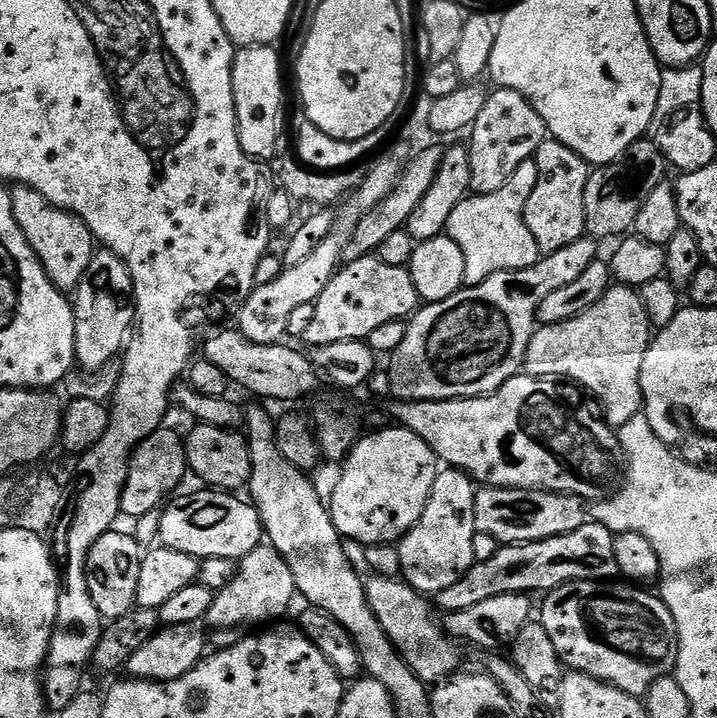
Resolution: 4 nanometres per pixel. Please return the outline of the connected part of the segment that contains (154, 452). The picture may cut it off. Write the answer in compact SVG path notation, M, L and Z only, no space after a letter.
M161 426L138 445L132 454L132 461L128 463L128 477L122 490L120 511L125 517L148 516L152 511L155 513L177 491L175 488L183 482L184 475L187 477L190 472L184 441L183 435L171 432L168 426Z

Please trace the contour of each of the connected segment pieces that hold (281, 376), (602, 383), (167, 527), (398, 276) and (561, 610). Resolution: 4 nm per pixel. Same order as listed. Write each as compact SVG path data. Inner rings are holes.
M220 332L204 344L203 359L214 362L222 374L228 376L233 385L245 388L256 396L265 396L268 400L300 400L308 396L319 384L321 377L307 355L296 348L287 348L287 343L255 344L240 333Z
M612 286L590 310L566 322L537 327L526 350L524 368L533 377L565 376L565 381L575 382L595 397L610 427L619 430L630 418L641 415L644 408L640 385L642 358L646 358L653 335L639 291Z
M223 490L203 491L189 496L177 495L163 505L160 525L156 528L163 547L178 550L178 554L190 554L199 561L226 558L233 562L239 562L250 550L261 547L264 527L260 515L247 499L239 500L239 495Z
M376 254L363 256L358 258L358 262L344 264L330 286L322 290L314 304L314 318L302 340L308 343L309 349L347 340L367 341L368 336L378 330L378 326L404 320L406 315L415 313L417 308L418 297L407 268L386 266Z
M579 580L578 582L570 582L552 589L543 597L544 605L539 605L538 622L546 630L546 634L550 634L550 642L554 642L554 650L558 650L561 660L569 669L573 668L573 673L583 674L585 676L593 676L595 680L600 680L604 684L614 686L618 690L622 690L631 696L644 697L650 690L650 686L654 682L658 682L658 678L669 675L675 669L676 659L678 658L678 634L674 626L674 618L670 614L670 610L665 606L659 595L652 596L640 586L629 586L624 582L601 582L598 580Z

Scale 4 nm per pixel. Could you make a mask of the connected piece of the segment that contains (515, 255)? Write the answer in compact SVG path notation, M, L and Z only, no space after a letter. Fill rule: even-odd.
M527 160L518 166L518 170L514 170L512 180L506 182L502 190L494 190L494 194L472 194L454 206L446 235L458 242L462 258L466 258L465 285L480 284L499 272L517 272L529 268L542 259L538 242L534 234L530 234L530 226L526 226L524 217L526 202L530 194L534 194L537 182L536 161Z

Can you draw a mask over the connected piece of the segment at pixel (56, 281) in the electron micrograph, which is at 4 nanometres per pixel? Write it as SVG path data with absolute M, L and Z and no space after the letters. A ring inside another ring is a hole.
M17 184L11 189L14 218L34 254L42 262L50 282L59 292L65 294L75 293L77 286L86 274L86 266L90 266L94 255L94 237L92 231L73 212L62 210L54 206L38 190L27 188L25 184Z

